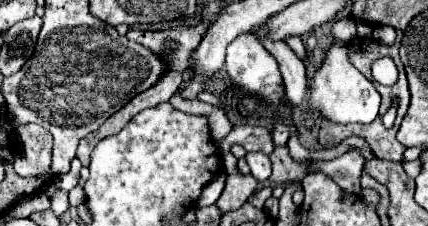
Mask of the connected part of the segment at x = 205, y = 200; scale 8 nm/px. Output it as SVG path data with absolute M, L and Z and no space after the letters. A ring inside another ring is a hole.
M220 172L220 174L202 190L196 206L200 208L200 206L210 206L210 204L214 204L214 202L220 198L222 190L224 190L224 182L226 182L226 174Z

